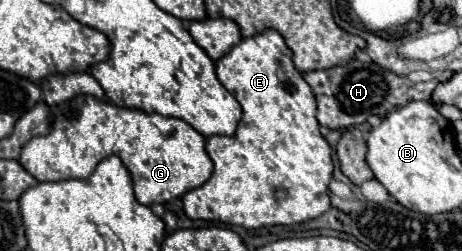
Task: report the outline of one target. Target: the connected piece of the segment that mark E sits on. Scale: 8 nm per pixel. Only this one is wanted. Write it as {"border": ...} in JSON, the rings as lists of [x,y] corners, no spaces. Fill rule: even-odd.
{"border":[[[275,30],[243,38],[229,54],[217,62],[217,78],[229,92],[237,92],[237,102],[243,108],[243,118],[235,136],[207,138],[207,152],[215,164],[213,176],[201,186],[183,196],[185,214],[191,220],[219,220],[243,228],[291,226],[313,220],[331,208],[329,182],[333,178],[331,146],[319,132],[315,118],[317,104],[303,74],[293,66],[293,54],[283,36]]]}

